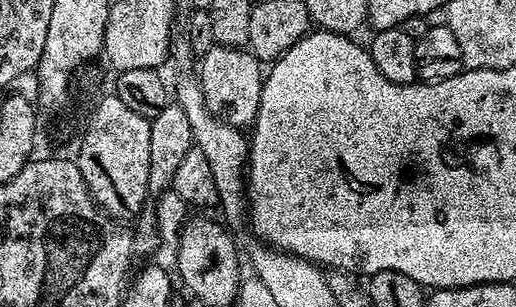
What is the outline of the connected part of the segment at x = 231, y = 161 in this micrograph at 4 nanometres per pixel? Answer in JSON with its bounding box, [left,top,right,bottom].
[173,75,249,220]

